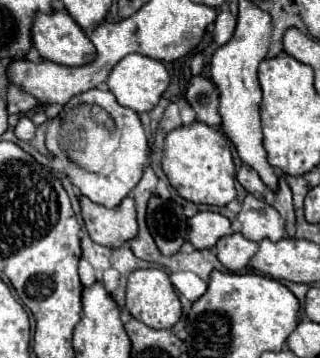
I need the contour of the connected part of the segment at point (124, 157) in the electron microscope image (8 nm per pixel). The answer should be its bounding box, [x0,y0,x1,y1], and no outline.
[66,89,148,207]

